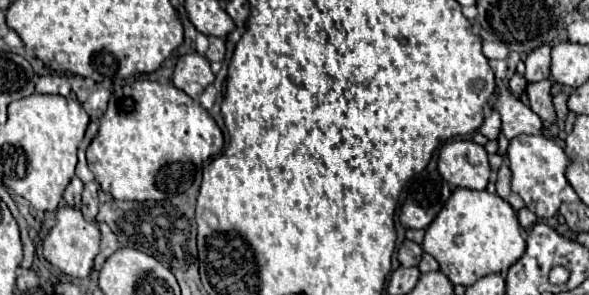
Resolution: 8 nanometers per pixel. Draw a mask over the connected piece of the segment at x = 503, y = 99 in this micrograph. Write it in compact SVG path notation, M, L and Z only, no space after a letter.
M508 89L498 95L498 111L502 115L502 131L508 141L522 133L538 135L542 131L542 119Z

